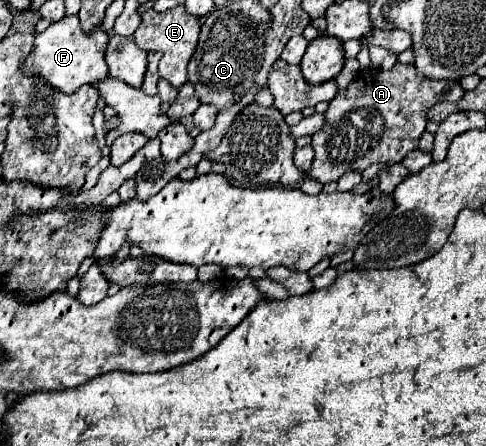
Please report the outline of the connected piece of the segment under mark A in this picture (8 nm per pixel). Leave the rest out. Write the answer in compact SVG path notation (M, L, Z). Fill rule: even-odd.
M396 63L390 71L362 71L358 73L356 81L348 89L342 89L336 93L336 97L330 101L330 107L326 111L326 123L324 127L312 135L312 147L314 147L314 161L308 171L308 177L320 181L320 183L330 183L338 181L340 175L346 171L364 171L366 167L380 163L380 165L392 165L400 163L406 153L418 149L418 141L422 133L426 131L426 115L430 107L438 101L456 102L465 93L459 82L434 81L428 77L422 77L416 73L414 65L404 65Z

